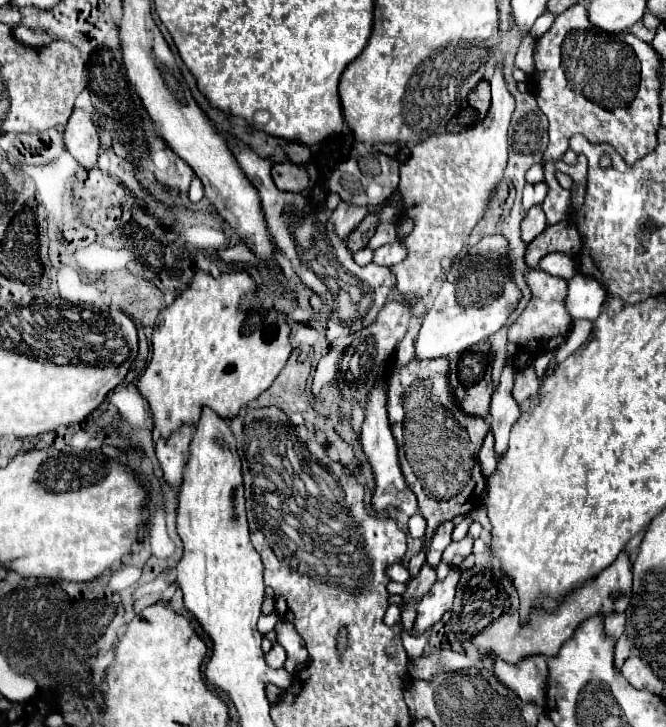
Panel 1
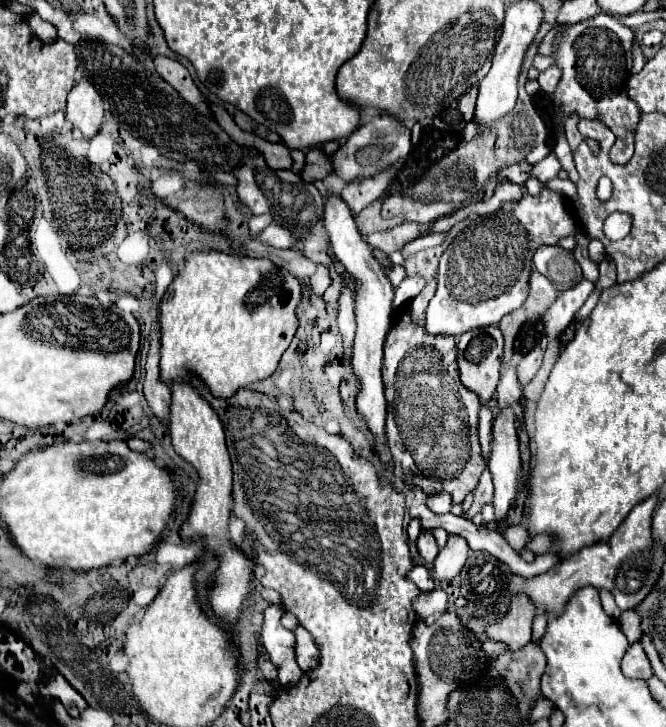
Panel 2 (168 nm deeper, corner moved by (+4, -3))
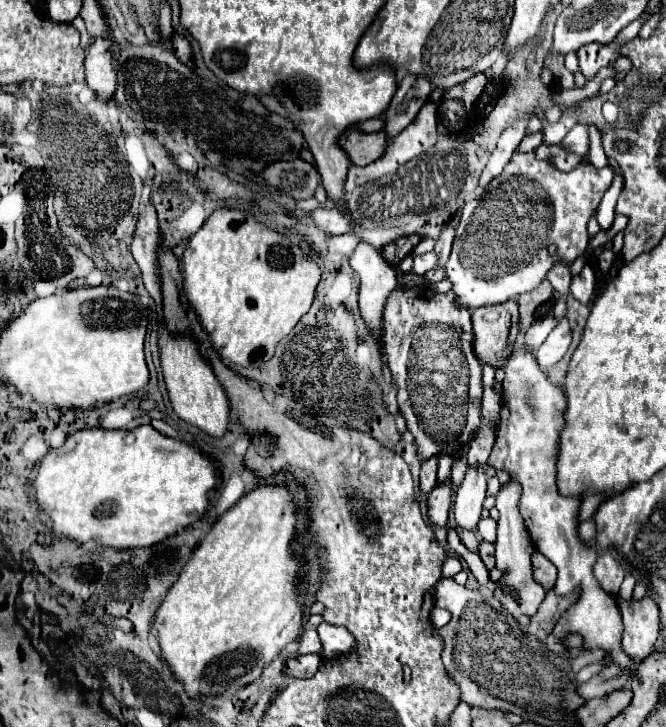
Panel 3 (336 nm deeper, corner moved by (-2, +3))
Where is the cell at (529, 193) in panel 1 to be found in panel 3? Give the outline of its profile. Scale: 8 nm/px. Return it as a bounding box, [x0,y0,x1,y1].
[560,124,588,154]

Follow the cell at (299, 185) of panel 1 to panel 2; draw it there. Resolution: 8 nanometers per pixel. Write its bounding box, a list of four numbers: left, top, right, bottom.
[302,148,334,180]

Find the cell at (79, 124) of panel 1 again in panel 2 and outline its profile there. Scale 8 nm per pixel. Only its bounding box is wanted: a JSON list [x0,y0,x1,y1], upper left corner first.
[66,78,104,138]

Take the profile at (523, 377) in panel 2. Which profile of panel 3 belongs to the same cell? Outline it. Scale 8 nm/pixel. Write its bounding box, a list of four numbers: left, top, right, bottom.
[536,320,570,370]

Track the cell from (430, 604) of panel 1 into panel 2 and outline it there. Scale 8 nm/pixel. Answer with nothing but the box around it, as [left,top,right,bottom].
[432,534,468,586]

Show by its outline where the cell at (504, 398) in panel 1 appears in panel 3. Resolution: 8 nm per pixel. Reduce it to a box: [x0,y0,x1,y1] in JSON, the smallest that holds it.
[494,480,544,618]

